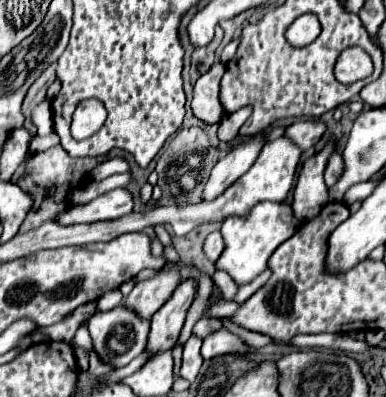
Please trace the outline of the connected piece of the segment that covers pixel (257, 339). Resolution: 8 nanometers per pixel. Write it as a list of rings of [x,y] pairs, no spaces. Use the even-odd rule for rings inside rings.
[[[227,317],[222,318],[221,321],[225,328],[242,338],[247,344],[251,345],[254,348],[260,348],[272,343],[272,339],[269,336],[257,332],[248,331],[232,323]]]

